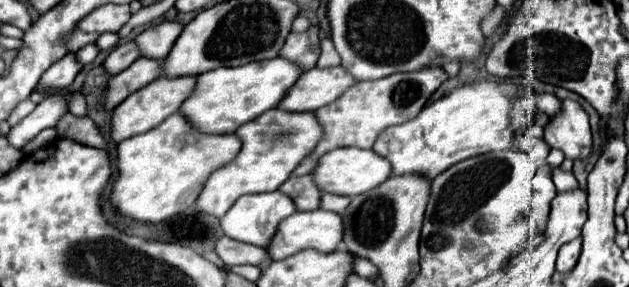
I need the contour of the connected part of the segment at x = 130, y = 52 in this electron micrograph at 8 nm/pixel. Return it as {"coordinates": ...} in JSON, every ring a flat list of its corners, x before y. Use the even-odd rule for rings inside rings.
{"coordinates":[[128,41,114,47,114,51,104,59,104,67,110,75,118,75,120,71,128,69,136,59,140,59,140,51,134,41]]}

